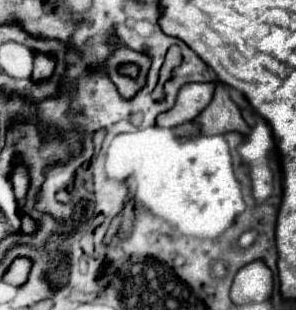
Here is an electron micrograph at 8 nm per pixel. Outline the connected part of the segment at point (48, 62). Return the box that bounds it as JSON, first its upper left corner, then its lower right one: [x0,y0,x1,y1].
[31,51,57,83]

